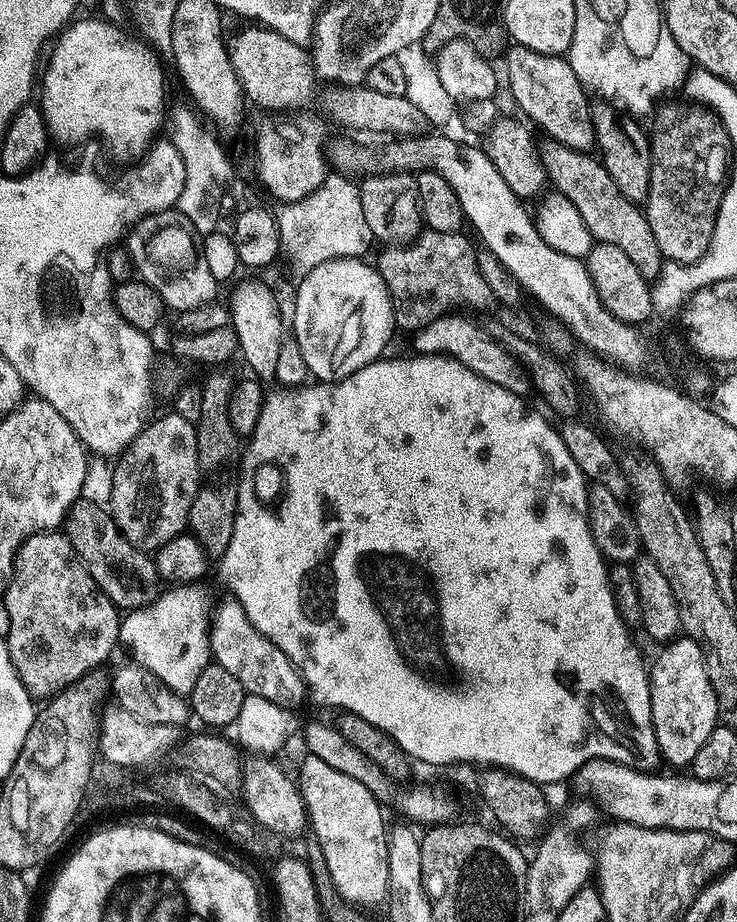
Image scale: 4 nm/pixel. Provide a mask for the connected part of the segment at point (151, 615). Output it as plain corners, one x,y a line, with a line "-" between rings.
176,586
161,591
152,603
131,609
120,621
119,643
123,647
125,644
136,655
133,656
135,663
151,670
181,694
191,693
204,668
204,664
196,659
207,657
210,652
208,604
200,597
198,589
196,586

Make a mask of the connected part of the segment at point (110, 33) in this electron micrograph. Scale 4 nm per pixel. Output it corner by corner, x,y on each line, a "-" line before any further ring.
103,18
78,20
69,23
55,37
52,57
42,68
44,97
38,100
38,107
44,115
47,131
64,144
76,144
87,136
101,136
114,155
125,156
130,160
128,162
139,161
148,152
157,135
155,132
164,120
164,68
160,65
161,57
143,39
135,40
130,33
116,28
120,26
115,23

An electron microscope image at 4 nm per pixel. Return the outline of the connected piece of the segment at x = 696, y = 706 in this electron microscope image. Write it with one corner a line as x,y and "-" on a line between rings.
676,638
665,643
664,648
650,664
648,689
652,703
652,725
656,731
656,741
665,761
673,764
673,769
684,770
691,765
698,750
718,727
716,696
705,676
698,678
678,678
688,665
703,665
700,643
687,638

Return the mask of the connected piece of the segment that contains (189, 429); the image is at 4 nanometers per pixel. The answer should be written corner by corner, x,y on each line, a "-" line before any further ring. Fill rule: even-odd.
175,410
169,411
169,416
162,416
150,424
141,427
140,433
119,453
115,461
117,464
112,472
110,511
112,521
116,523
126,542
130,542
130,546
134,546
140,552
154,554
162,546
166,546
170,538
181,535
188,528
190,506
202,487
202,473
198,462
196,425
179,416

